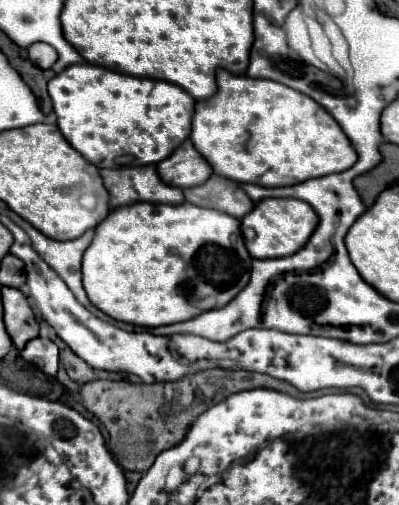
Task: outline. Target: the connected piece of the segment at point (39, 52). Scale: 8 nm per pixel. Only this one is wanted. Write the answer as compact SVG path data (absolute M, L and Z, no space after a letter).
M34 43L28 47L28 57L40 69L50 69L56 63L56 51L46 43Z

